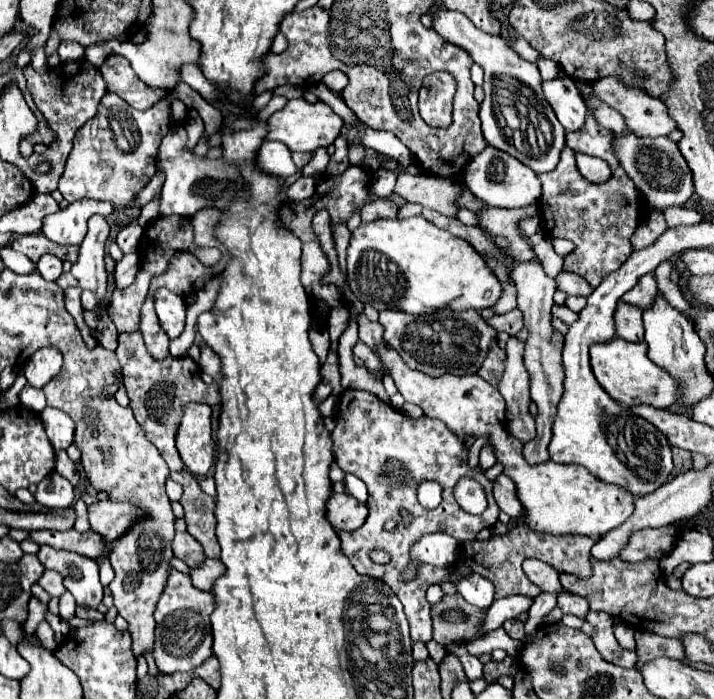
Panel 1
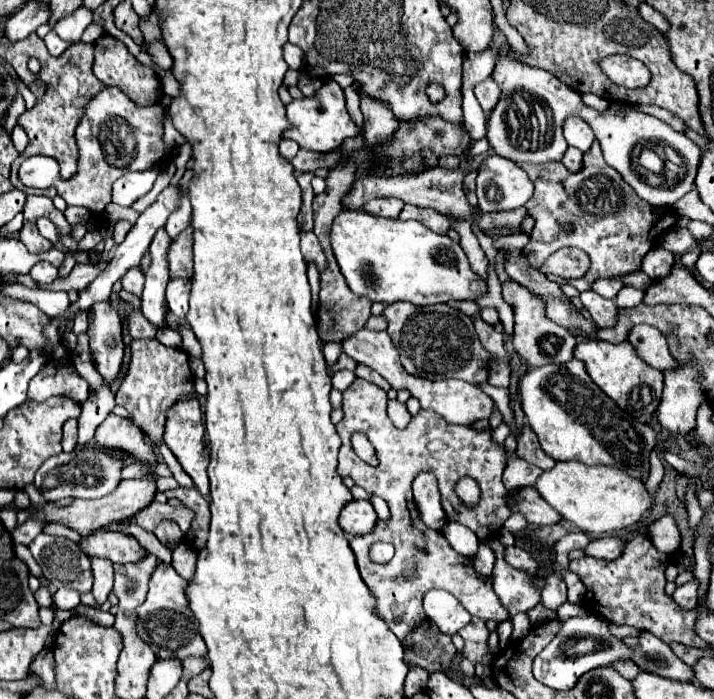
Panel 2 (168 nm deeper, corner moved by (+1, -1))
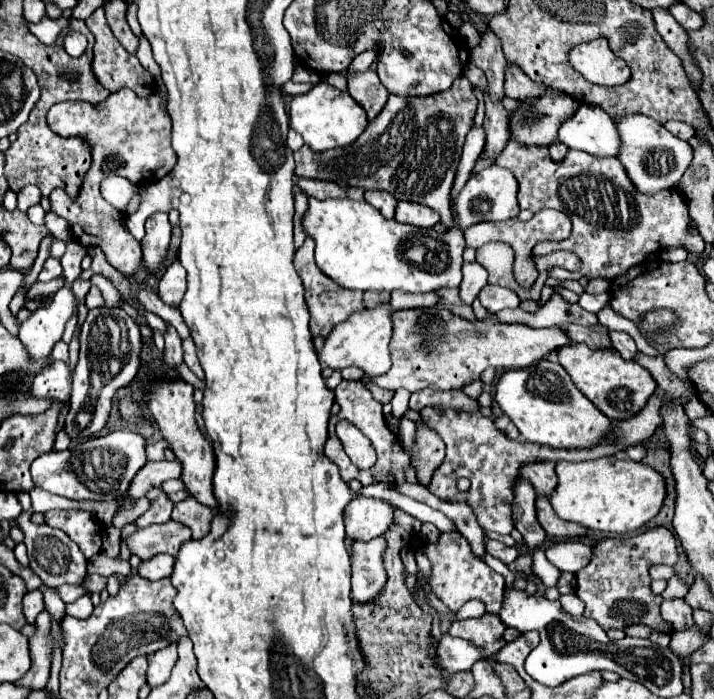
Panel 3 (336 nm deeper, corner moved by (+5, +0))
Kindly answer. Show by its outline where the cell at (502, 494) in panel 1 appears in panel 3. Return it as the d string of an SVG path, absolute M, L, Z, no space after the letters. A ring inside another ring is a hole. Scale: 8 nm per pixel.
M546 496L536 498L536 512L538 512L538 520L540 520L542 528L552 538L582 538L588 534L588 530L584 526L558 518Z

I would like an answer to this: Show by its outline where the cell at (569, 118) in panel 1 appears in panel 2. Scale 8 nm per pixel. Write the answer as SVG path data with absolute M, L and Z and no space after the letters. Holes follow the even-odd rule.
M570 115L570 119L566 119L562 129L564 129L564 137L568 145L578 147L580 151L590 149L594 141L594 133L592 133L592 127L584 119L578 119L578 115Z

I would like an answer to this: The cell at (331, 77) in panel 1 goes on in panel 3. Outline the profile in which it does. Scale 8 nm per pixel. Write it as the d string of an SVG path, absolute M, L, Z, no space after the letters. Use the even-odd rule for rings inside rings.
M376 50L362 52L360 56L356 56L356 58L354 58L354 62L350 64L350 70L356 70L356 72L364 72L364 70L368 70L368 68L376 62L376 56L378 56L378 52L376 52Z

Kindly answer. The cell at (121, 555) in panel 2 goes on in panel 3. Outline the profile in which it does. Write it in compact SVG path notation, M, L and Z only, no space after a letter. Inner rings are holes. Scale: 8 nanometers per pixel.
M170 520L166 524L152 524L148 528L138 528L128 538L128 548L132 554L136 554L142 560L148 560L160 552L174 556L182 546L182 542L190 538L192 532L188 526Z

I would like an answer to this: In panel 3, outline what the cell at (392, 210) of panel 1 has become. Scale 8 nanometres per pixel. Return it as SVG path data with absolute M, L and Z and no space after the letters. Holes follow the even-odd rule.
M368 190L364 194L364 198L366 198L368 204L372 204L374 208L378 208L382 216L394 218L394 208L396 208L398 200L390 192L384 192L384 190Z

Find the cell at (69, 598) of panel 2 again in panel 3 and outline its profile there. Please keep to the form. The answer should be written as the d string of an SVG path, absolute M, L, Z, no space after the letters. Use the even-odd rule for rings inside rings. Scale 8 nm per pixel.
M82 582L80 586L70 586L70 584L64 584L64 586L60 586L60 588L58 588L58 594L60 594L60 598L62 598L66 604L70 604L70 602L78 600L80 596L84 596L84 594L88 594L88 592L86 592L84 582Z

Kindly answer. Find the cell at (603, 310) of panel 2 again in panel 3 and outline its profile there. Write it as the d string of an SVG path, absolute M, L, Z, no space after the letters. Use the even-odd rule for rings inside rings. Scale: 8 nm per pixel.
M612 330L610 332L610 340L612 340L614 348L618 350L618 354L624 356L624 360L634 360L634 356L636 356L636 344L634 344L634 340L628 334Z

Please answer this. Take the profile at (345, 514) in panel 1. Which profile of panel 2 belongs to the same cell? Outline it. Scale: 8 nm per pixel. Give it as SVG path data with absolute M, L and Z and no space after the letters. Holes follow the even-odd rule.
M350 501L340 513L340 527L346 535L366 535L376 523L376 511L368 501Z

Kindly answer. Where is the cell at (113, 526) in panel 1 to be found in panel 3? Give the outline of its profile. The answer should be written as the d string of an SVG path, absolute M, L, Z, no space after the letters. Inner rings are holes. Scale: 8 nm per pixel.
M186 498L174 506L172 520L186 524L192 530L192 538L204 538L210 532L210 518L214 518L214 508L202 506L196 498Z

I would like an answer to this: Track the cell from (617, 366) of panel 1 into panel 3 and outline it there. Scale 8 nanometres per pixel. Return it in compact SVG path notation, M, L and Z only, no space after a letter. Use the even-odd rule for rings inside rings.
M584 344L564 346L558 350L558 362L570 374L570 380L578 386L578 390L610 420L628 420L638 414L658 386L646 368L634 360L622 360L616 350L590 350Z

